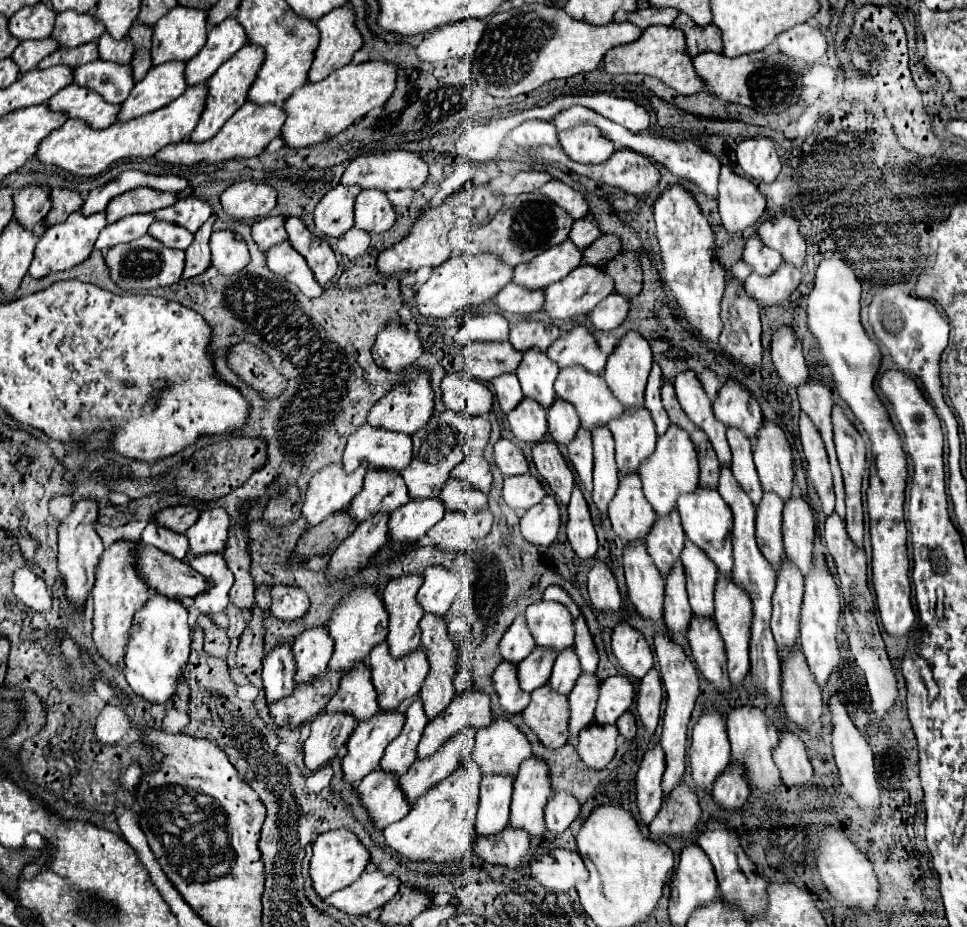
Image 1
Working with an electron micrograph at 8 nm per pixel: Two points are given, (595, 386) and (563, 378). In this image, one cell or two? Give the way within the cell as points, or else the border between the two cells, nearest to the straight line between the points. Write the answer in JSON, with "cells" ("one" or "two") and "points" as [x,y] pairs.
{"cells":"one","points":[[581,377]]}

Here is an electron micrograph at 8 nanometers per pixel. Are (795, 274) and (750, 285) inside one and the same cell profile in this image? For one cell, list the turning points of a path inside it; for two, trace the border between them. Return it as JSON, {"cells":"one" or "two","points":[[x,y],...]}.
{"cells":"one","points":[[793,284]]}

